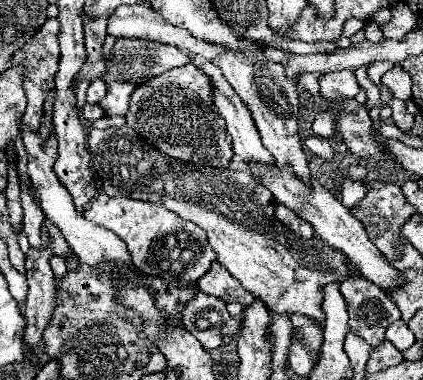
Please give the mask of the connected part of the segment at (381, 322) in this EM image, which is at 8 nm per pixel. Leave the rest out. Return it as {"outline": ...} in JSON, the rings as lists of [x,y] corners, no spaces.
{"outline":[[[347,278],[339,292],[347,302],[349,330],[361,336],[371,348],[377,348],[385,340],[385,330],[399,320],[399,310],[383,294],[379,286],[365,278]]]}

